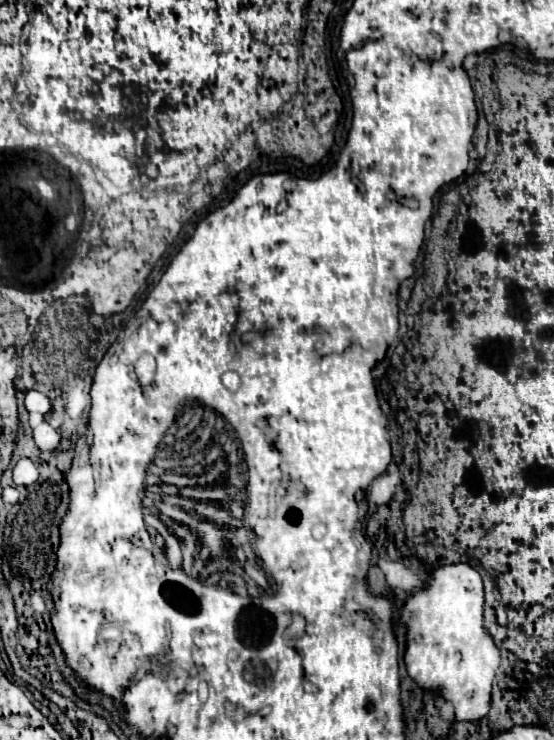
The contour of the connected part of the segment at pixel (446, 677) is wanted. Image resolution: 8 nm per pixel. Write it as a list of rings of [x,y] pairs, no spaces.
[[[451,564],[435,568],[433,578],[425,584],[425,588],[413,594],[403,606],[401,620],[407,626],[407,672],[423,690],[437,692],[441,698],[453,704],[457,722],[479,722],[487,716],[491,704],[491,684],[497,668],[501,666],[499,644],[483,624],[483,604],[485,598],[479,572],[475,572],[469,564]]]

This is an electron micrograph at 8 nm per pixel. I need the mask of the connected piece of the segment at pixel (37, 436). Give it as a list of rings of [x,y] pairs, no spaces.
[[[41,422],[33,428],[33,440],[39,448],[47,448],[47,450],[55,450],[59,446],[59,432],[57,428],[53,428],[47,422]]]

